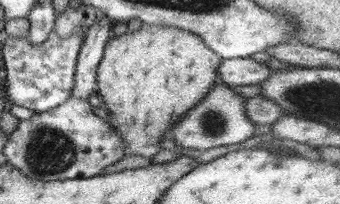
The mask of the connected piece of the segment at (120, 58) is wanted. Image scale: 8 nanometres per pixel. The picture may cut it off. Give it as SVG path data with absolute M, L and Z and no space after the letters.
M142 24L138 31L130 32L128 30L124 35L118 35L118 37L112 36L104 47L104 55L102 55L100 65L98 65L96 81L98 92L100 92L102 100L104 100L102 108L109 109L112 113L108 122L110 122L112 128L116 128L116 130L120 132L120 136L122 136L122 140L124 140L124 144L126 144L126 149L124 149L126 155L142 155L147 157L150 161L159 151L162 151L164 148L161 147L161 138L165 135L170 139L170 133L168 133L170 126L174 126L176 122L180 121L180 118L182 118L188 110L194 108L194 106L210 92L210 88L212 88L213 84L218 82L218 65L220 65L222 61L222 57L206 46L206 43L204 43L198 35L177 29L174 26Z

